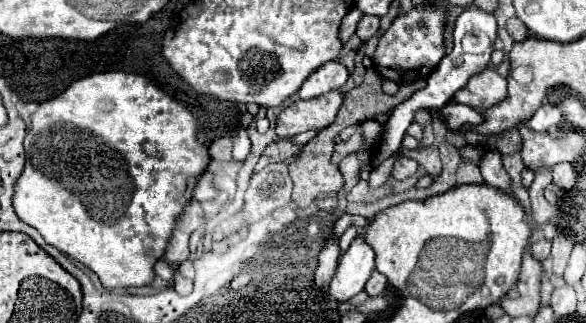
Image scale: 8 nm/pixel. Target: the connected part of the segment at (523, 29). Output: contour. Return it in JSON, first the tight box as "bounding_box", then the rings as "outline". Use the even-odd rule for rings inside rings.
{"bounding_box":[506,17,528,43],"outline":[[[512,17],[512,19],[508,19],[508,23],[506,23],[506,29],[508,29],[508,33],[510,33],[510,37],[516,41],[516,43],[520,43],[522,39],[526,39],[528,37],[528,27],[518,19],[518,17]]]}

